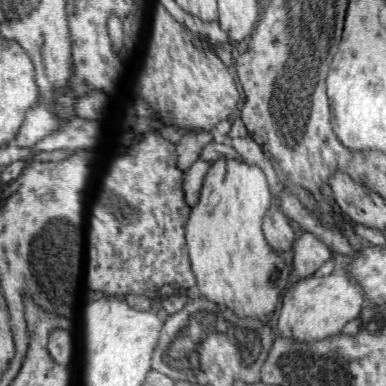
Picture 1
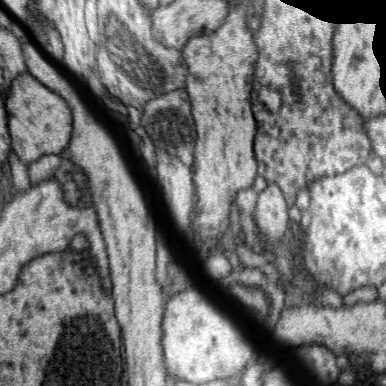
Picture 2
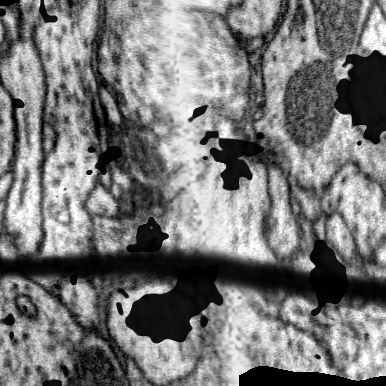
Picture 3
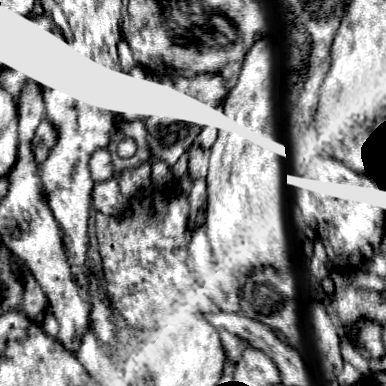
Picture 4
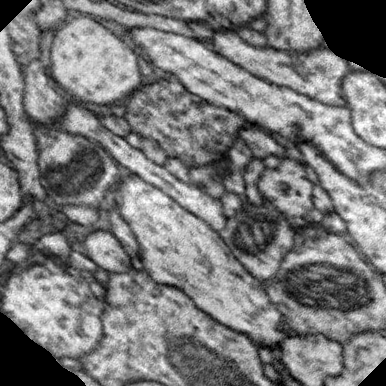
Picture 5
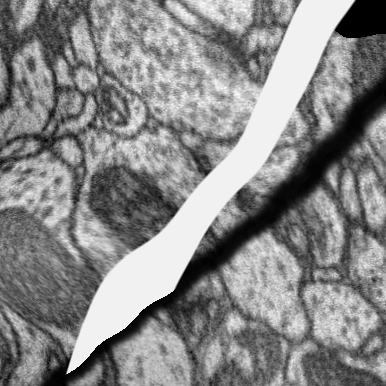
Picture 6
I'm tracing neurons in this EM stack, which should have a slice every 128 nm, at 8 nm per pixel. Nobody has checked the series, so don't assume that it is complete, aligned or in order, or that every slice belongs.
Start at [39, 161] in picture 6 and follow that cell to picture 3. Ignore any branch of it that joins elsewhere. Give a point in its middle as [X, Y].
[66, 37]

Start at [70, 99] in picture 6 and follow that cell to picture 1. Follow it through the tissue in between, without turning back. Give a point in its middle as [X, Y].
[116, 26]

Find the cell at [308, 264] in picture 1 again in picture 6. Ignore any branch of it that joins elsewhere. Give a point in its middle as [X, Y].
[325, 224]

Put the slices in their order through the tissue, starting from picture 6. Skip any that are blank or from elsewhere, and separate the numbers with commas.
6, 1, 3, 4, 5, 2

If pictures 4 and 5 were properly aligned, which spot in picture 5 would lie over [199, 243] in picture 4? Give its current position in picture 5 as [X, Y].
[173, 180]

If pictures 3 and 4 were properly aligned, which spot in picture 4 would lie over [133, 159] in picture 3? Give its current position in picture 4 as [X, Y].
[137, 139]

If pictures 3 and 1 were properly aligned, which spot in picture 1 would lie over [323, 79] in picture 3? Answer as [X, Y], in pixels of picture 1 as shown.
[302, 74]

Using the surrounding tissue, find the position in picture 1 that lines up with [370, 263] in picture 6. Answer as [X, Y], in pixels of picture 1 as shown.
[359, 251]

